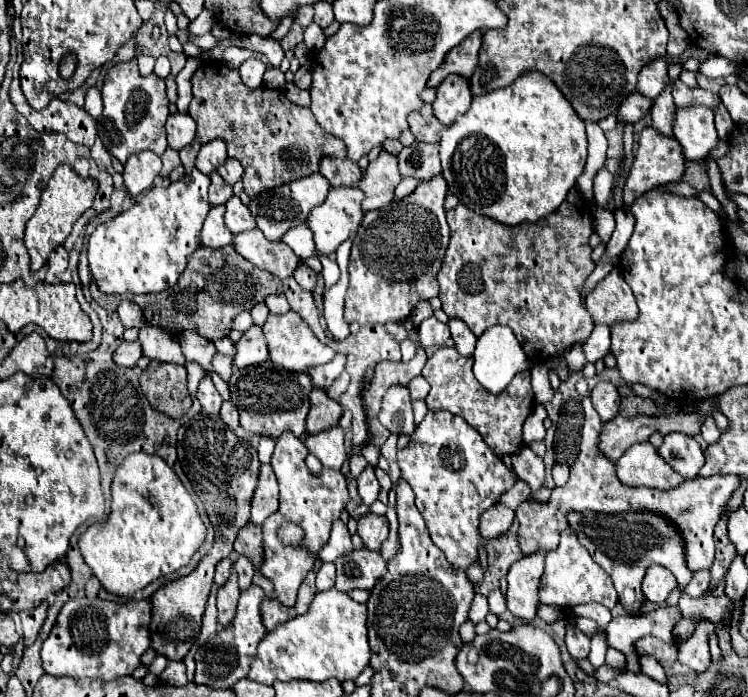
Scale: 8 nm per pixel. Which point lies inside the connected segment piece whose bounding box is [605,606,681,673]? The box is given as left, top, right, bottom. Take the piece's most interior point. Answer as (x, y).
(623, 631)

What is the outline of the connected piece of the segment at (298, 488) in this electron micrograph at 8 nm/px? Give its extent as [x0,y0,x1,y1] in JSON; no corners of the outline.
[261,434,349,606]

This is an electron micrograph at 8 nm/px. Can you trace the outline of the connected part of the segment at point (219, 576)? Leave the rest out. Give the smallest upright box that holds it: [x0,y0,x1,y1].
[215,558,233,586]

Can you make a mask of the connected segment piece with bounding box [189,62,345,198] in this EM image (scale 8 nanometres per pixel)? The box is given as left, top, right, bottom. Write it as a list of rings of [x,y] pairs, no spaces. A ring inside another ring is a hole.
[[[217,62],[203,64],[193,74],[191,84],[193,84],[193,100],[189,104],[189,114],[197,122],[197,142],[207,144],[215,138],[225,140],[229,156],[237,158],[245,170],[243,186],[245,186],[247,196],[251,196],[251,198],[255,198],[267,190],[273,190],[277,186],[283,186],[293,180],[315,174],[319,170],[321,158],[325,158],[325,156],[345,158],[343,142],[339,142],[339,138],[331,138],[329,134],[323,134],[321,126],[315,124],[311,110],[291,104],[283,90],[271,90],[267,86],[251,90],[241,82],[237,70],[229,70],[227,66],[217,64]]]

